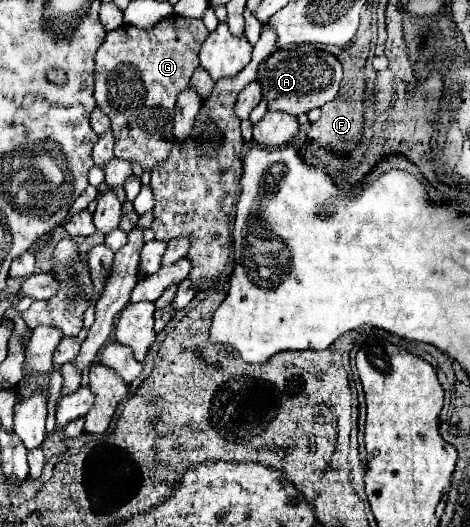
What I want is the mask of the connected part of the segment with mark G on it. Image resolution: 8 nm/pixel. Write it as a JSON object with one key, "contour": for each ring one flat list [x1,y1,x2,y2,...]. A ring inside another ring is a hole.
{"contour":[[167,16,151,30,139,30,135,26,123,24,121,28,107,34,105,42,99,46,95,56,95,102,111,118,111,128,115,132,115,156,123,160,135,160,143,170,151,170,157,162,167,158,173,142,173,116,175,116,175,98,189,84,191,74,195,72,199,48,207,38,209,30,199,18],[139,74,145,88,143,100,139,90]]}

